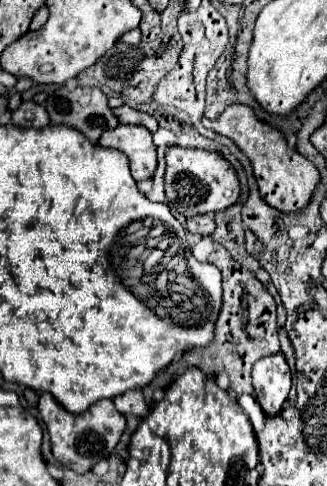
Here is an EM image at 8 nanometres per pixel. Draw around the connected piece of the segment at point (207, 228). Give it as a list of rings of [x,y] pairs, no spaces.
[[[211,214],[189,218],[187,220],[187,230],[197,232],[197,234],[213,234],[215,232],[215,220],[213,220]]]

